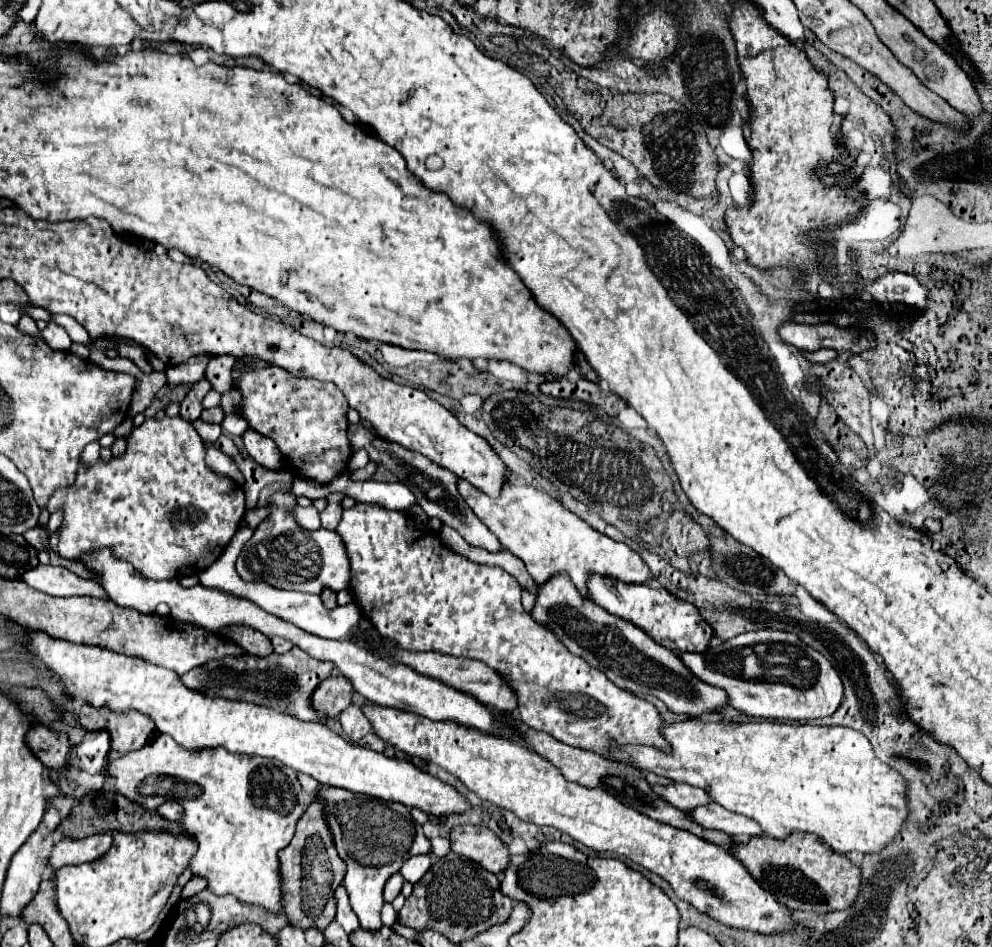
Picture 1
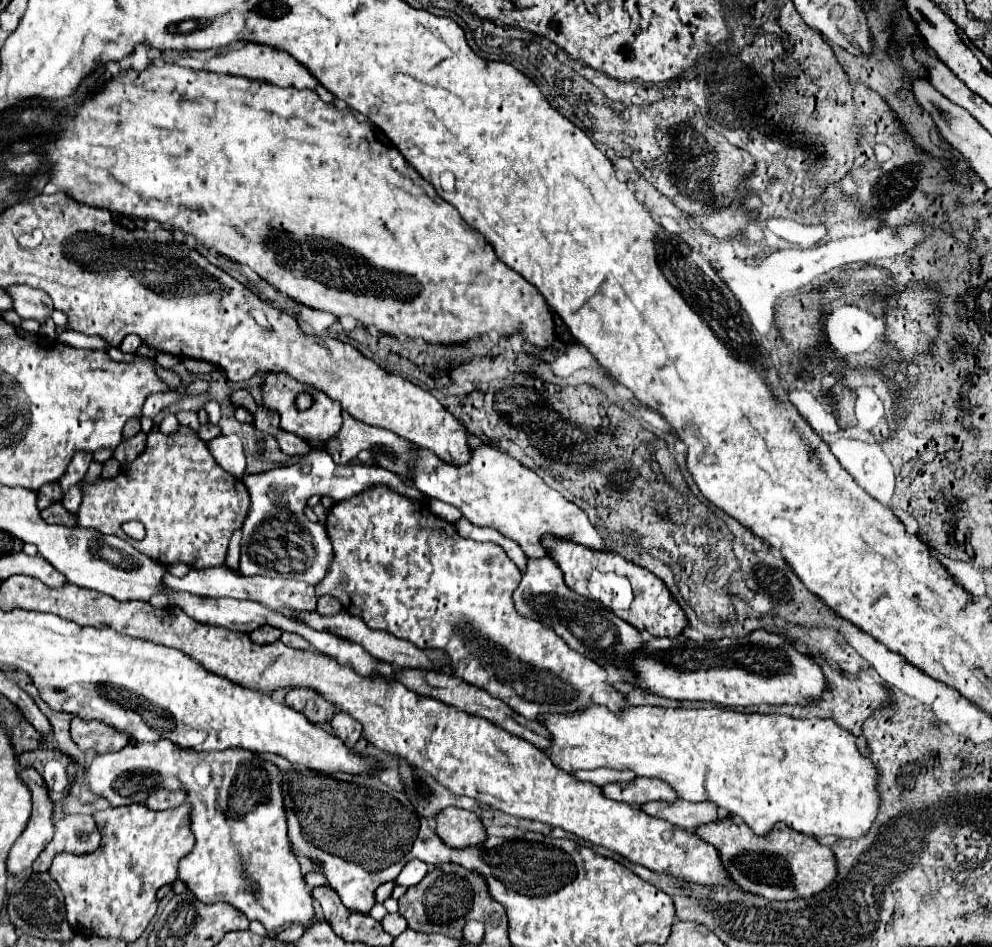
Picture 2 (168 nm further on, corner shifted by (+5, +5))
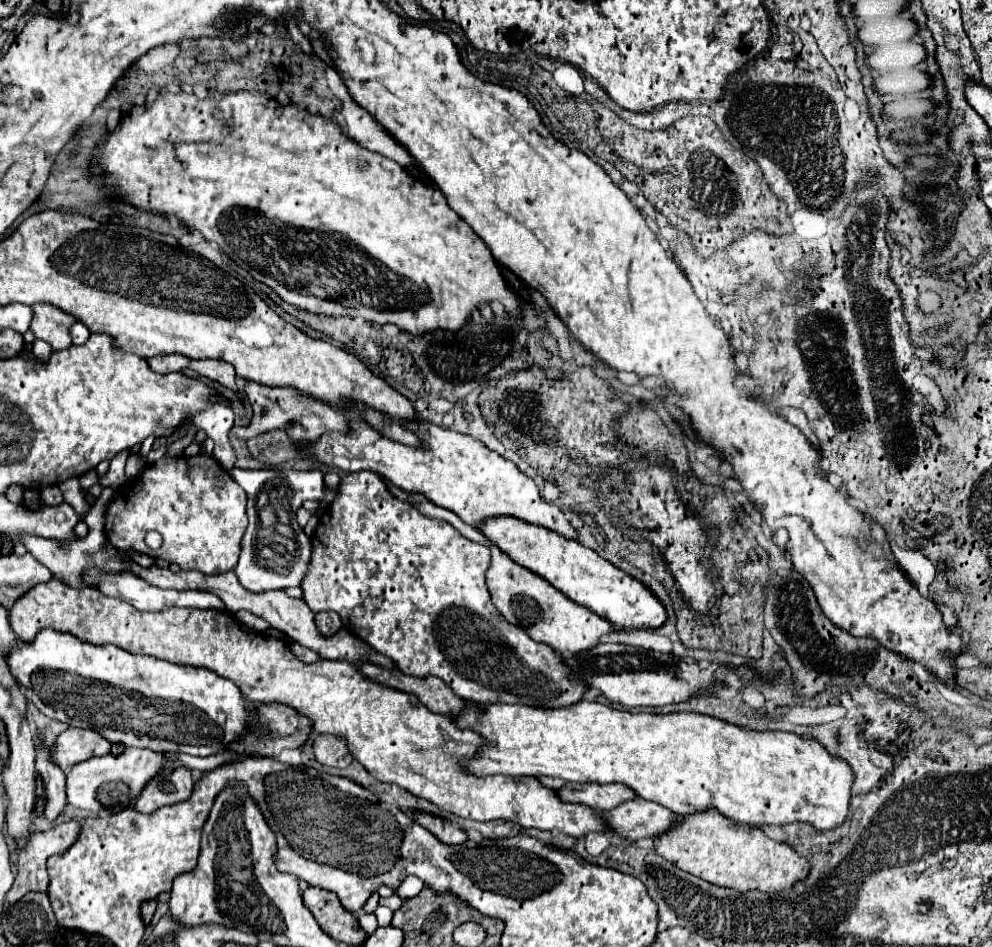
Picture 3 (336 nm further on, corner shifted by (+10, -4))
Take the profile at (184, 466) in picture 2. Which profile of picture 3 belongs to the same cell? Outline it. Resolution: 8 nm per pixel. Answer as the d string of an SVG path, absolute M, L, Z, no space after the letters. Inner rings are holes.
M205 453L195 457L179 455L175 459L163 457L147 465L141 471L141 477L119 487L119 491L115 493L115 497L111 499L105 511L105 535L107 541L117 551L139 551L153 559L177 563L183 571L195 569L205 575L219 575L237 565L239 551L241 551L241 537L247 527L245 503L247 503L247 495L243 493L243 489L235 485L235 481L231 481L231 475L211 455ZM147 531L161 533L163 545L159 549L149 549L145 545L143 539Z

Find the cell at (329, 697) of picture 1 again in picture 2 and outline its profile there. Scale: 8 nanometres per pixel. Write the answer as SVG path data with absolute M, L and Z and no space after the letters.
M310 688L288 690L288 694L284 696L284 704L294 708L296 712L302 712L312 724L330 722L336 712L334 704L328 704L320 694L312 692Z

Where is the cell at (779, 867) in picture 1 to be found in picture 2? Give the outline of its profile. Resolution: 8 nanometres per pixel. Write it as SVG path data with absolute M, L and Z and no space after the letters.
M722 818L712 824L702 824L694 828L694 834L718 850L724 870L728 872L728 876L734 880L738 888L742 888L744 892L760 894L768 900L796 900L796 898L814 896L816 892L822 892L824 886L832 882L832 878L836 876L836 858L832 850L828 846L822 846L812 836L792 832L792 828L788 828L786 824L776 824L768 834L756 836L744 822L740 820L736 822L734 818Z

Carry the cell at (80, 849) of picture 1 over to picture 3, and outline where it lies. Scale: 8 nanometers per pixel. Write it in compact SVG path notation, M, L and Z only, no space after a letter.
M79 819L65 821L43 833L33 833L27 841L27 847L19 853L17 875L13 887L7 893L7 901L15 903L27 891L45 891L49 885L45 861L51 855L65 853L77 841L79 833L81 833Z

